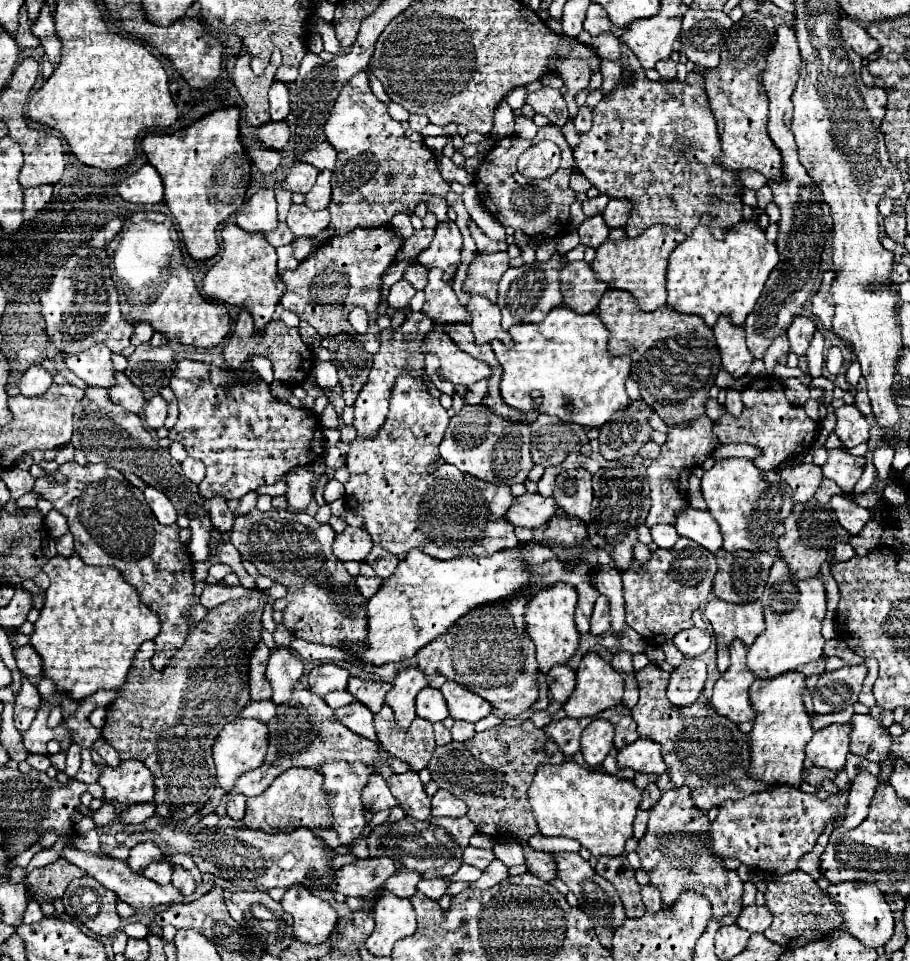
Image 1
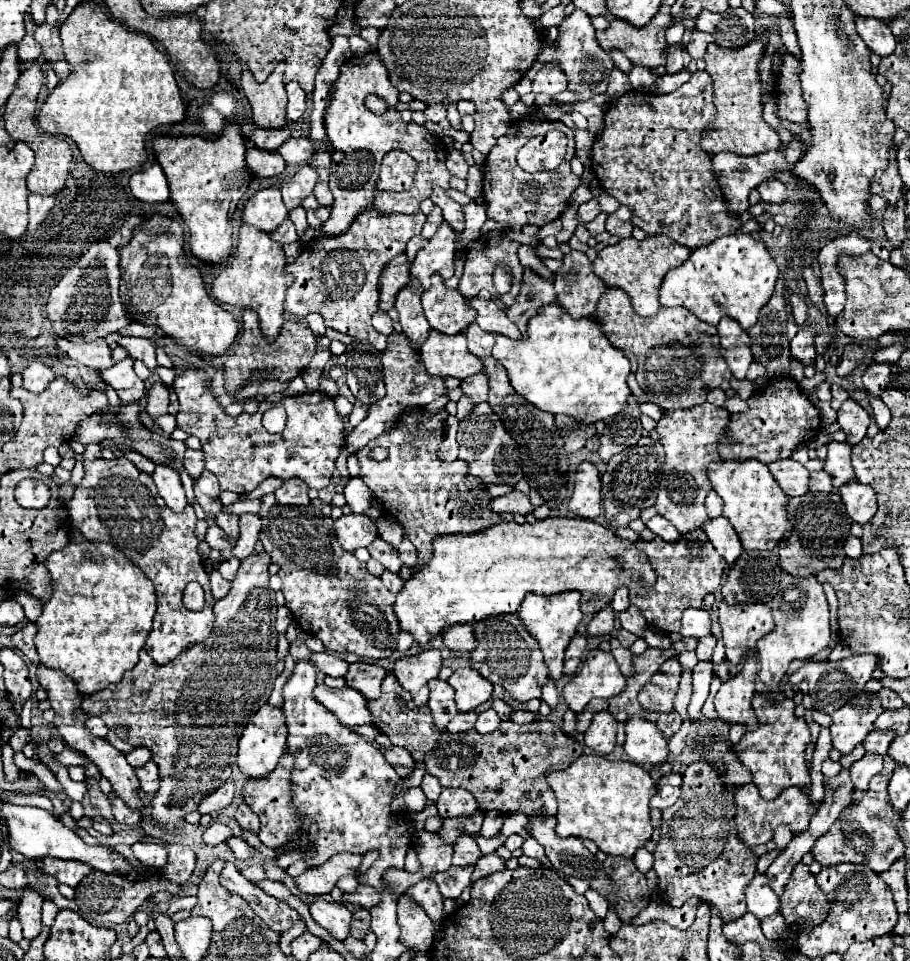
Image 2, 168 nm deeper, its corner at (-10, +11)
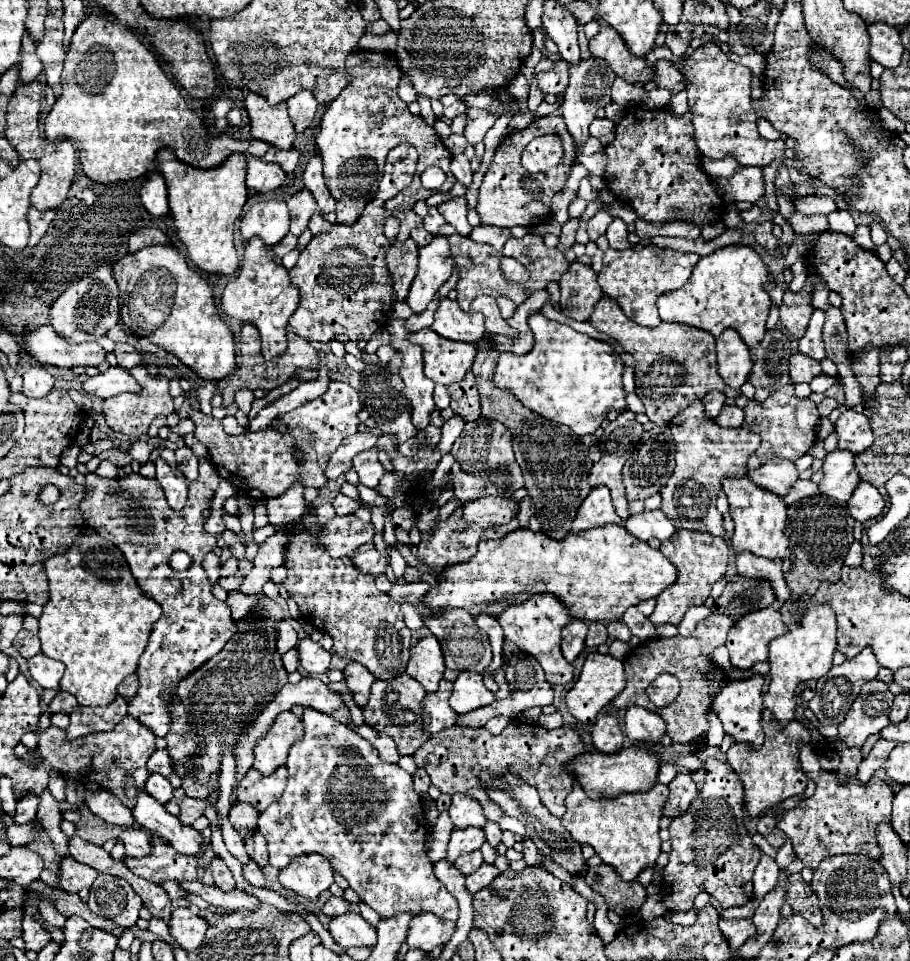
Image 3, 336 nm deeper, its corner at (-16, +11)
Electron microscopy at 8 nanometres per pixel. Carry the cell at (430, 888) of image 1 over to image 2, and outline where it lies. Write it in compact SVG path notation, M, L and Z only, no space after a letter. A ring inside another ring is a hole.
M424 878L422 882L414 884L412 888L408 888L406 892L412 900L416 900L418 904L424 906L424 910L428 912L428 916L434 920L434 924L438 924L444 918L444 910L442 910L442 894L438 890L438 884L432 878Z

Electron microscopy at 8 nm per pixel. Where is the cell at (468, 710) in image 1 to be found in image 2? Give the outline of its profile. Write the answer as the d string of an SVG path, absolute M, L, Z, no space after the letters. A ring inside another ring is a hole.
M470 666L458 668L448 678L448 684L456 690L456 708L462 712L474 710L492 696L492 684Z

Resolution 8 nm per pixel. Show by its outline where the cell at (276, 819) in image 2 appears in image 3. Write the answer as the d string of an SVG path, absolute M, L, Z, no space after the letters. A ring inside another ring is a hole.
M280 766L274 774L262 776L258 770L250 768L240 782L238 802L252 804L258 812L264 812L272 802L276 802L286 788L286 766Z

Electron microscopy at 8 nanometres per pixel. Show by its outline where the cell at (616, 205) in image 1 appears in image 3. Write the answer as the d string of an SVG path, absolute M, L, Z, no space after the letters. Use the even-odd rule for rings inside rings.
M614 218L614 222L606 230L606 238L608 238L610 248L614 248L614 250L630 248L630 242L626 240L626 236L628 236L628 226L620 218Z

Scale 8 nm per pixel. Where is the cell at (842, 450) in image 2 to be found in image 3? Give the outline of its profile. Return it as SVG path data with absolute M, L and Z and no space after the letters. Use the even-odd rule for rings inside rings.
M834 450L824 458L822 474L824 476L818 484L820 492L840 502L846 502L860 482L854 468L854 454L844 450Z

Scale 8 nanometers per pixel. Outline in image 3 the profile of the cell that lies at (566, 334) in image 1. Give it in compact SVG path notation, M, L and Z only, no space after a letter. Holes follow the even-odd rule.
M540 312L528 318L528 326L534 334L534 348L524 356L500 354L494 372L498 388L508 390L538 416L568 426L576 436L596 432L610 410L626 410L622 386L624 364L610 344L552 322Z

